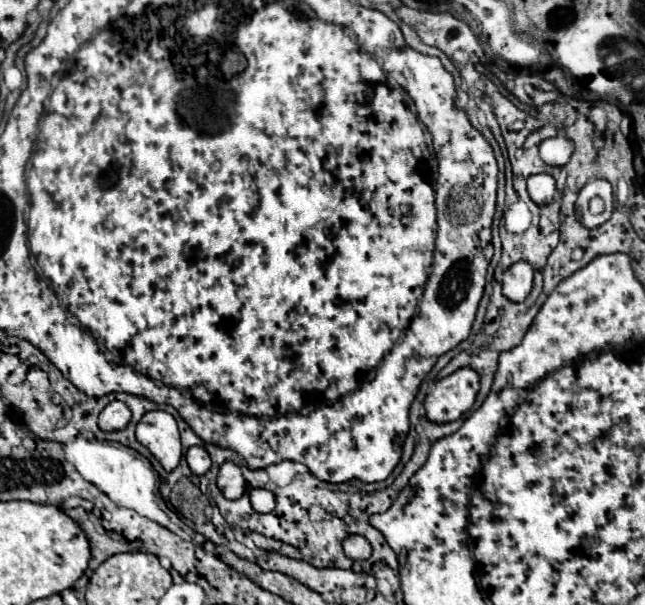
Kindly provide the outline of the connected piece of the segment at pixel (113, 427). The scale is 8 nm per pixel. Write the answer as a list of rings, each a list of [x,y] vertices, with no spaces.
[[[111,401],[101,413],[99,413],[99,429],[103,431],[121,431],[131,421],[131,411],[121,401]]]

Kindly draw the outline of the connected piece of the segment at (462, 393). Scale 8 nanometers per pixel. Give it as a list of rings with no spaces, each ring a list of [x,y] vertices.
[[[469,367],[459,369],[459,371],[451,373],[449,377],[443,377],[441,381],[437,381],[433,391],[425,397],[425,417],[431,423],[455,421],[455,419],[459,419],[463,413],[467,413],[473,407],[477,391],[479,391],[479,375]]]

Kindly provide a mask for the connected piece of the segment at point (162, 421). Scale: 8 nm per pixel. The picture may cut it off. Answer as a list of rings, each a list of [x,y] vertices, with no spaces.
[[[149,411],[137,423],[137,441],[145,445],[151,455],[163,465],[165,471],[173,471],[181,461],[179,429],[167,411]]]

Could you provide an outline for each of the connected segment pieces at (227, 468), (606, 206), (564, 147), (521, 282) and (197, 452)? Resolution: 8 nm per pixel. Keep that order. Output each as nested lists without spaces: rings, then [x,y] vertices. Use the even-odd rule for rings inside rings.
[[[225,461],[219,467],[219,475],[217,475],[217,487],[221,489],[221,493],[227,499],[239,499],[245,493],[245,479],[239,471],[239,467],[231,461]]]
[[[591,179],[577,195],[575,216],[587,229],[597,229],[613,213],[613,189],[605,179]]]
[[[561,133],[557,137],[541,141],[541,145],[539,145],[539,155],[547,165],[561,167],[569,161],[571,153],[573,153],[573,143]]]
[[[519,261],[515,265],[511,265],[505,273],[503,273],[503,295],[513,301],[513,303],[521,303],[525,301],[525,297],[529,295],[533,285],[533,267],[525,261]]]
[[[191,447],[185,455],[191,471],[195,475],[205,475],[211,467],[211,459],[209,459],[209,453],[203,449],[203,447]]]

